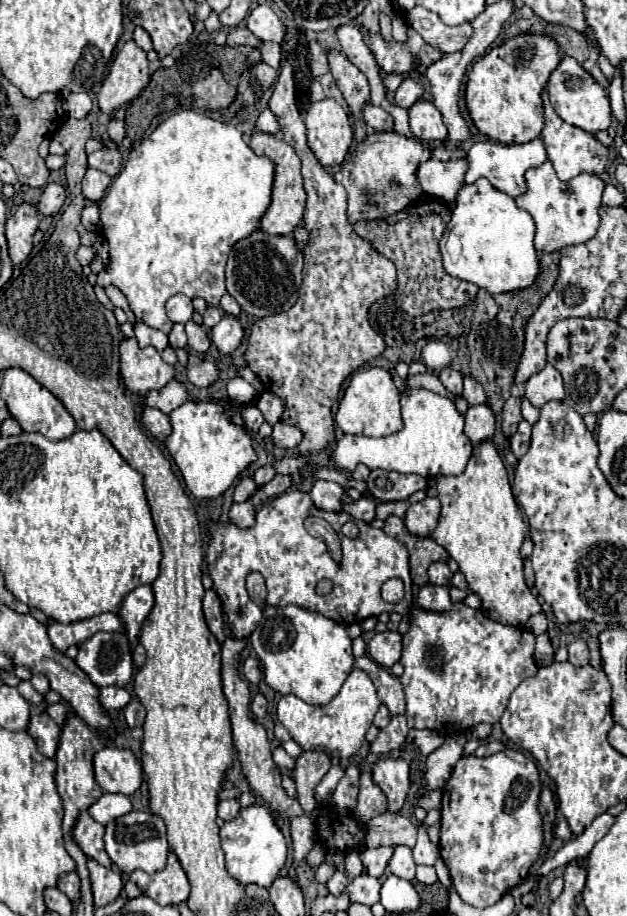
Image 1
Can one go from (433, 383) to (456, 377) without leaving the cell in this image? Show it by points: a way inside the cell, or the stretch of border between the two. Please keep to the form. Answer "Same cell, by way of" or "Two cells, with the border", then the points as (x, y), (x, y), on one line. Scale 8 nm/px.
Two cells, with the border (437, 373), (440, 382), (442, 382), (442, 384), (450, 392), (454, 393), (455, 395), (461, 395)

